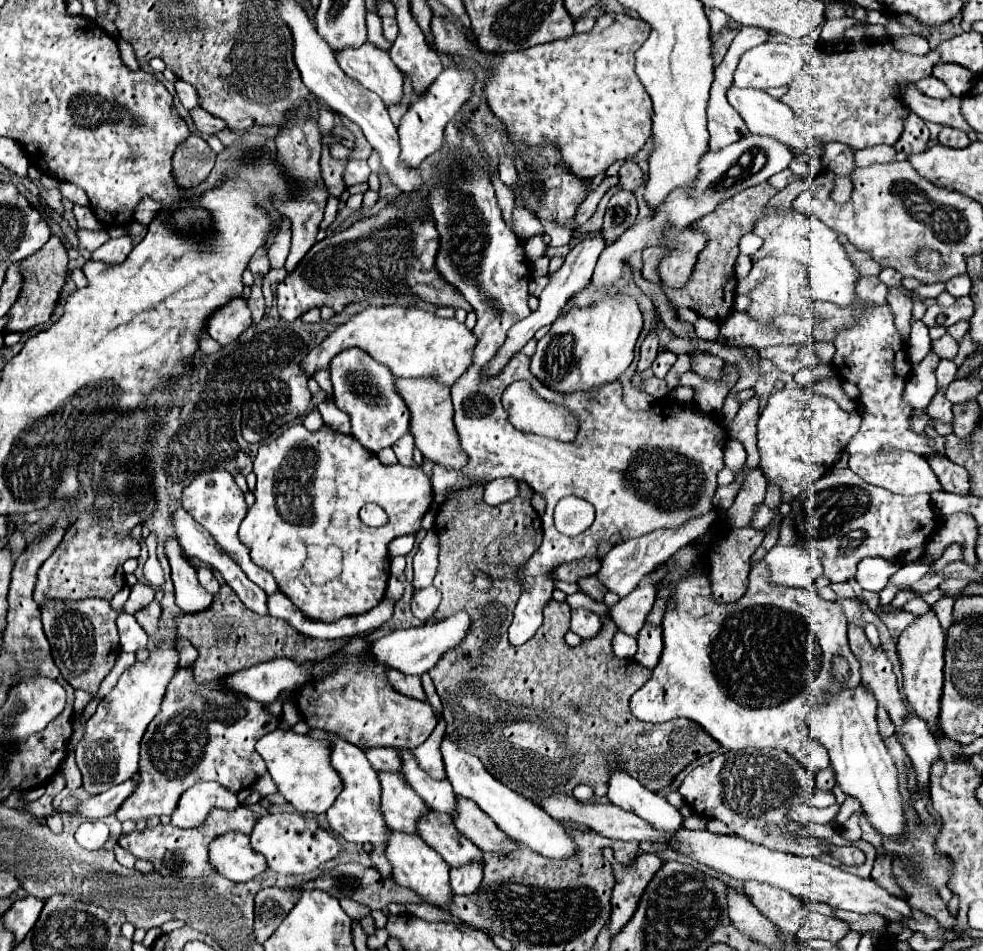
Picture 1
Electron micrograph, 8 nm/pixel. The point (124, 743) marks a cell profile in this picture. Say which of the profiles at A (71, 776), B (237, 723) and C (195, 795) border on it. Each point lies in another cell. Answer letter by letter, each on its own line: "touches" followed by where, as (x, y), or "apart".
A: touches (78, 767)
B: touches (152, 720)
C: apart

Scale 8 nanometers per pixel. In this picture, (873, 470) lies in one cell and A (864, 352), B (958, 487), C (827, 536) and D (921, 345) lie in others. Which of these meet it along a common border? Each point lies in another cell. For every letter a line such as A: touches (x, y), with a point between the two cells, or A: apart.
A: touches (890, 451)
B: touches (934, 473)
C: touches (884, 487)
D: apart

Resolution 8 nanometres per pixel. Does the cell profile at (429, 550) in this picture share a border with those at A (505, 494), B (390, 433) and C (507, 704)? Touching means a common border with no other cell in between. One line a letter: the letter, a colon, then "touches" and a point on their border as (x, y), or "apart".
A: apart
B: apart
C: touches (438, 553)

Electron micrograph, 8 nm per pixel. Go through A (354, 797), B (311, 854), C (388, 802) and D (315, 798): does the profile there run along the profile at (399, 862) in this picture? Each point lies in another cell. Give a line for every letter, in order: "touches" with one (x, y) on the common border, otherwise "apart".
A: touches (385, 854)
B: apart
C: touches (403, 832)
D: apart

